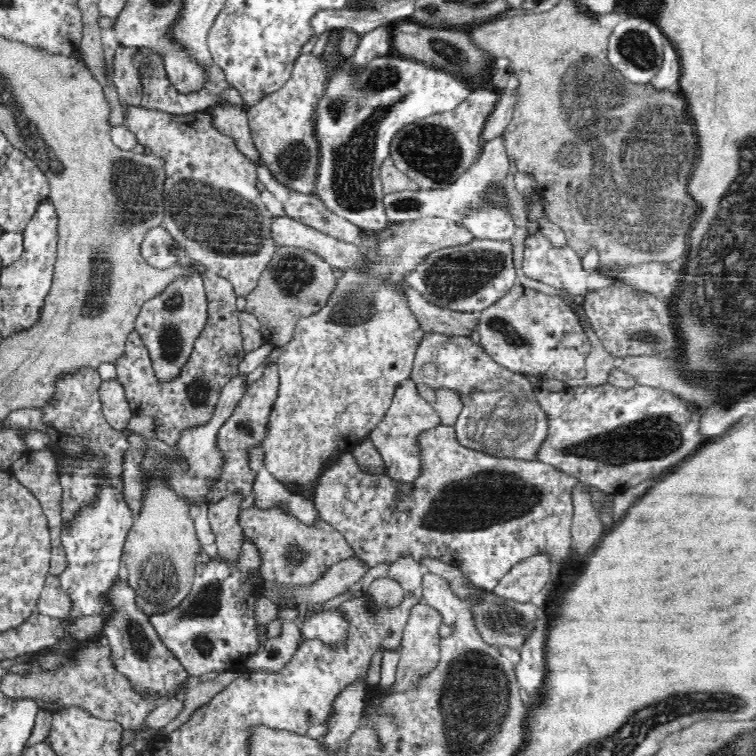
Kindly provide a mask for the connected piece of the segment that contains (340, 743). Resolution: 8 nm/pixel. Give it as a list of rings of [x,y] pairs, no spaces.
[[[365,682],[352,683],[351,687],[340,692],[339,698],[335,700],[334,714],[327,720],[326,734],[320,739],[328,749],[346,747],[350,736],[358,728],[358,722],[365,708],[364,688]]]

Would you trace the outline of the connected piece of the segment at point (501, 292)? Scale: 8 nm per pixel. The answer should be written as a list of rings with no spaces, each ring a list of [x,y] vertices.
[[[487,238],[472,239],[472,242],[462,246],[438,248],[430,252],[416,269],[402,273],[401,278],[428,302],[456,312],[481,312],[500,300],[517,282],[510,240],[488,240]]]

